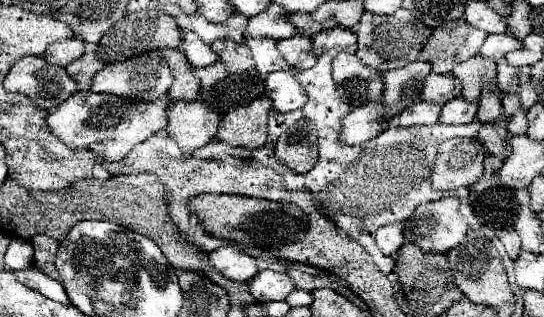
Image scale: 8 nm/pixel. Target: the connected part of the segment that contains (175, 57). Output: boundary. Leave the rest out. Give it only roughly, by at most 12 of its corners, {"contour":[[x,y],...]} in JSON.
{"contour":[[164,49],[174,73],[172,101],[196,99],[198,79],[180,49]]}

